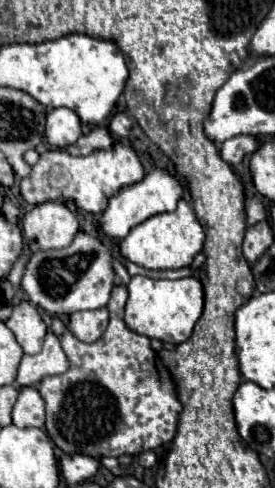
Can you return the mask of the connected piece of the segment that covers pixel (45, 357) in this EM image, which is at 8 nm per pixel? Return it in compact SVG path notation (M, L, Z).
M48 332L44 346L34 356L22 356L18 366L16 384L18 386L36 386L44 376L62 374L68 370L68 358L60 346L60 340Z

